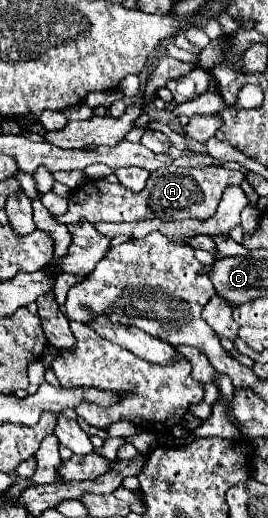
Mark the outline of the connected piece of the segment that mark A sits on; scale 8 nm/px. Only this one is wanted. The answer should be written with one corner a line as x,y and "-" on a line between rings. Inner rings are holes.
167,167
151,173
143,191
133,193
121,183
109,183
105,179
87,181
73,191
69,197
69,209
65,215
57,217
59,223
79,223
83,219
121,223
121,221
143,221
143,219
163,219
163,221
181,221
181,219
209,219
215,215
221,193
229,185
239,185
245,175
241,171
229,171
223,167

